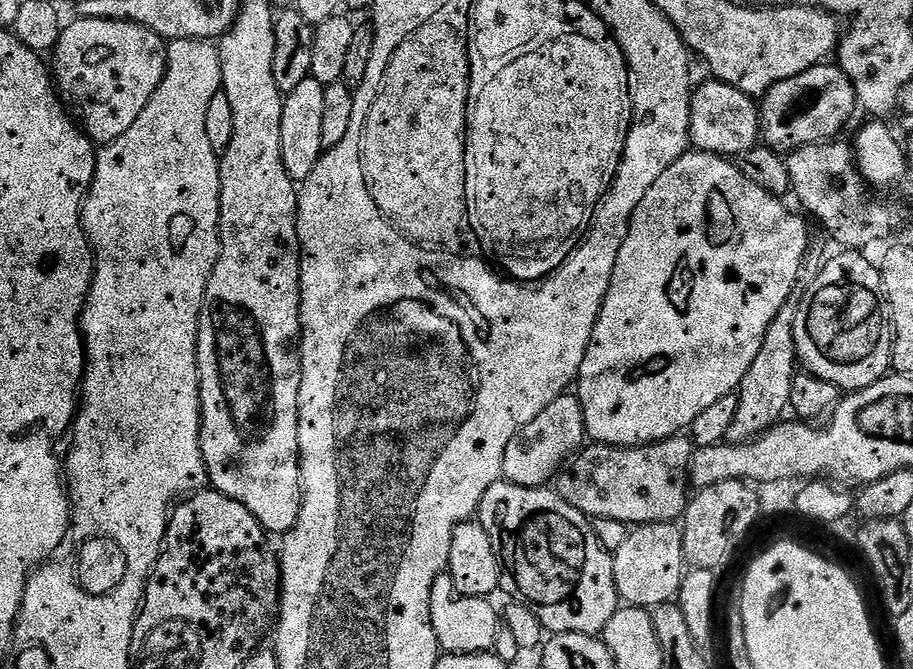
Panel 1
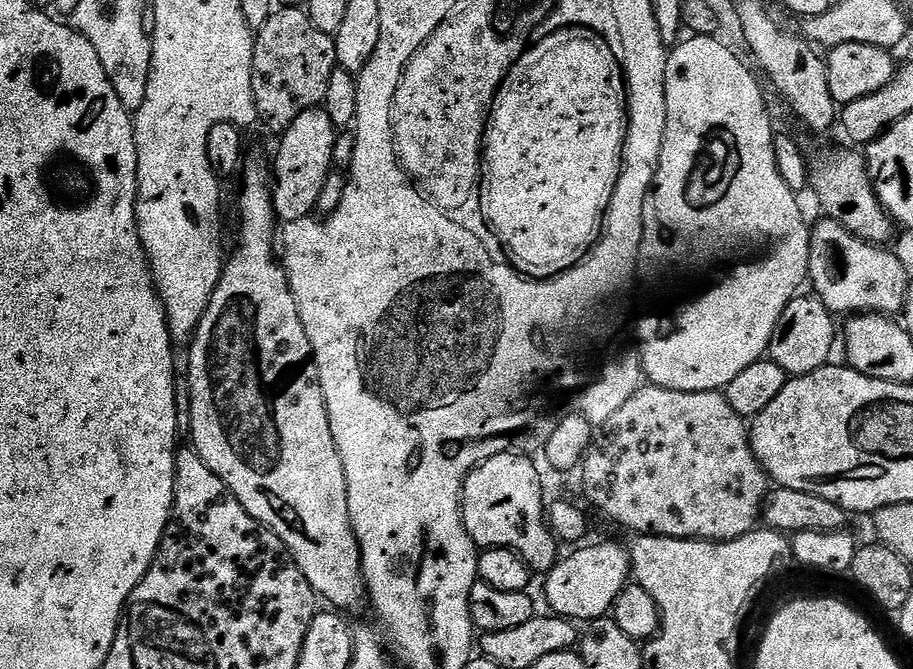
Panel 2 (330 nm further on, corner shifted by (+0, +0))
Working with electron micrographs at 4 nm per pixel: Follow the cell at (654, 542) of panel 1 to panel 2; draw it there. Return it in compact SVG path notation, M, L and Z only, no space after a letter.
M596 544L593 548L577 547L568 557L557 559L556 565L546 573L548 580L544 584L544 596L548 599L548 604L553 613L565 617L573 622L591 622L594 620L603 620L611 613L612 607L616 605L618 594L630 582L630 573L632 562L630 552L627 547L620 544Z

